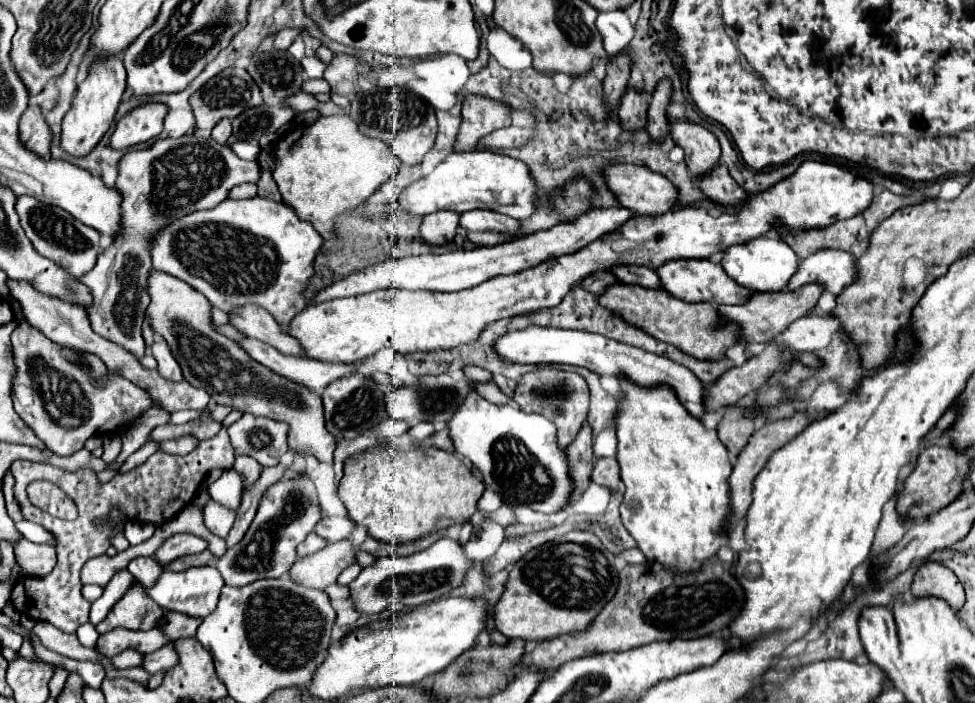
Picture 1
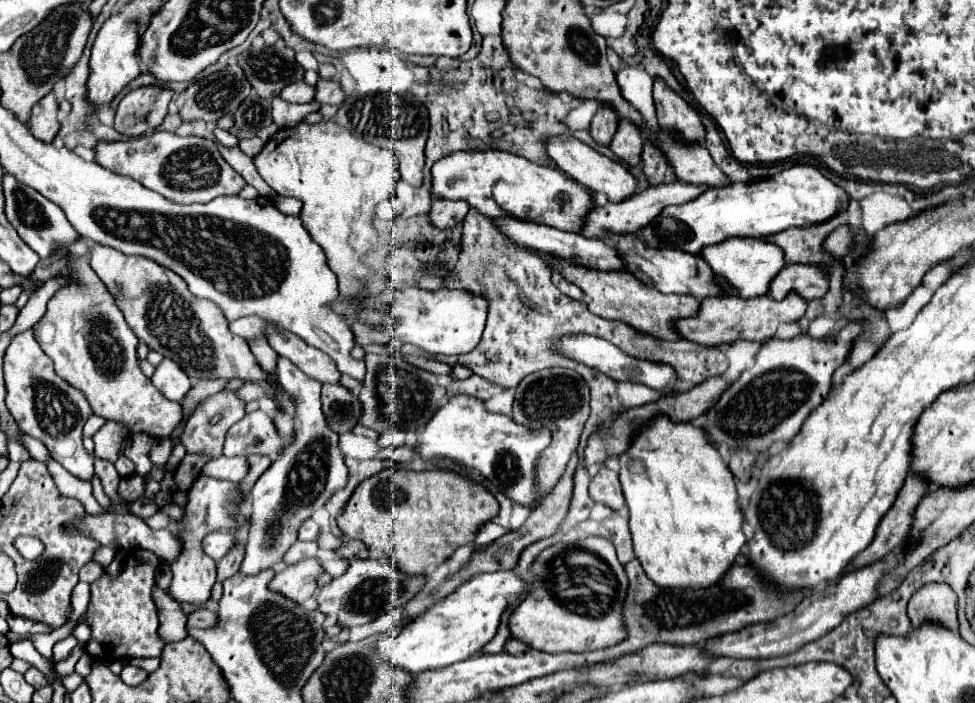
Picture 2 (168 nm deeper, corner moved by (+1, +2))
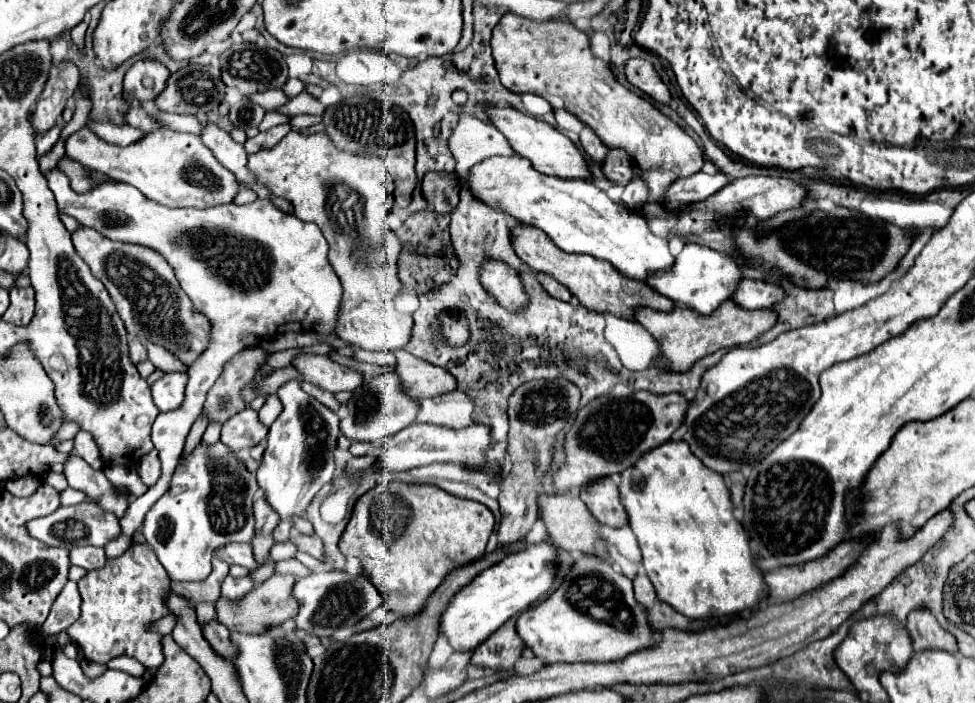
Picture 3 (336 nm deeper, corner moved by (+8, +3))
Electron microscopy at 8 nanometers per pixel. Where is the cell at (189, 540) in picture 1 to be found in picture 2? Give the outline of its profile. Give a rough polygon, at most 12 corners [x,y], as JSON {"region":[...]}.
{"region":[[213,531],[203,539],[203,551],[215,561],[233,547],[233,533]]}

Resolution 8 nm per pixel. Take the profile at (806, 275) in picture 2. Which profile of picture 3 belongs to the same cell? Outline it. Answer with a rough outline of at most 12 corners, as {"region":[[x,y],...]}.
{"region":[[740,280],[732,302],[764,310],[784,298],[784,290],[764,280]]}

